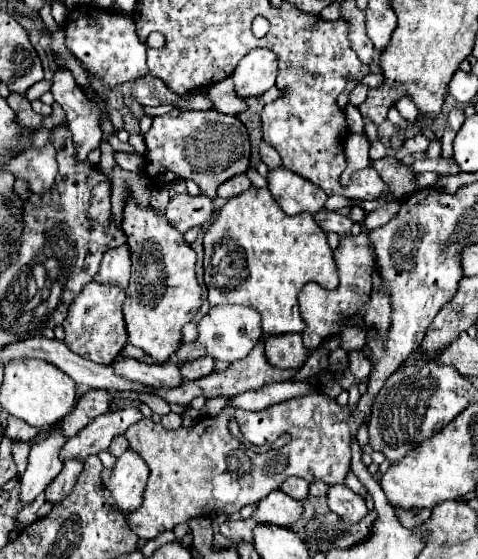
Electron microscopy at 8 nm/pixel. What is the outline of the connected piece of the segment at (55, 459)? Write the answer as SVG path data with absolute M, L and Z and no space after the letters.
M50 433L38 445L32 445L28 457L28 469L20 479L20 499L24 505L30 505L38 493L42 493L48 483L62 471L60 449L66 443L62 433Z

